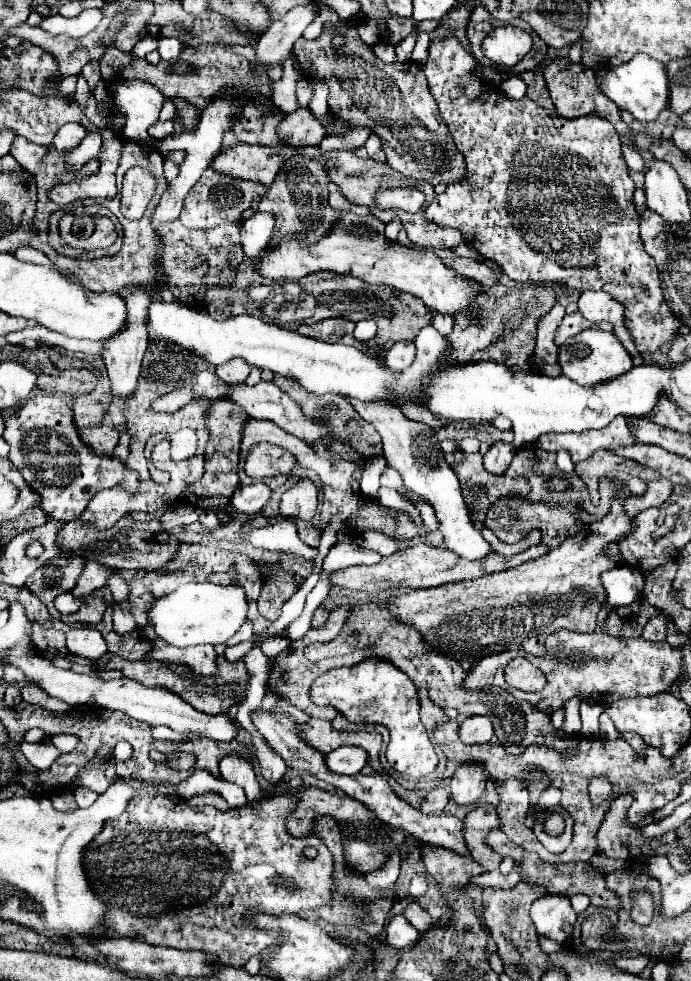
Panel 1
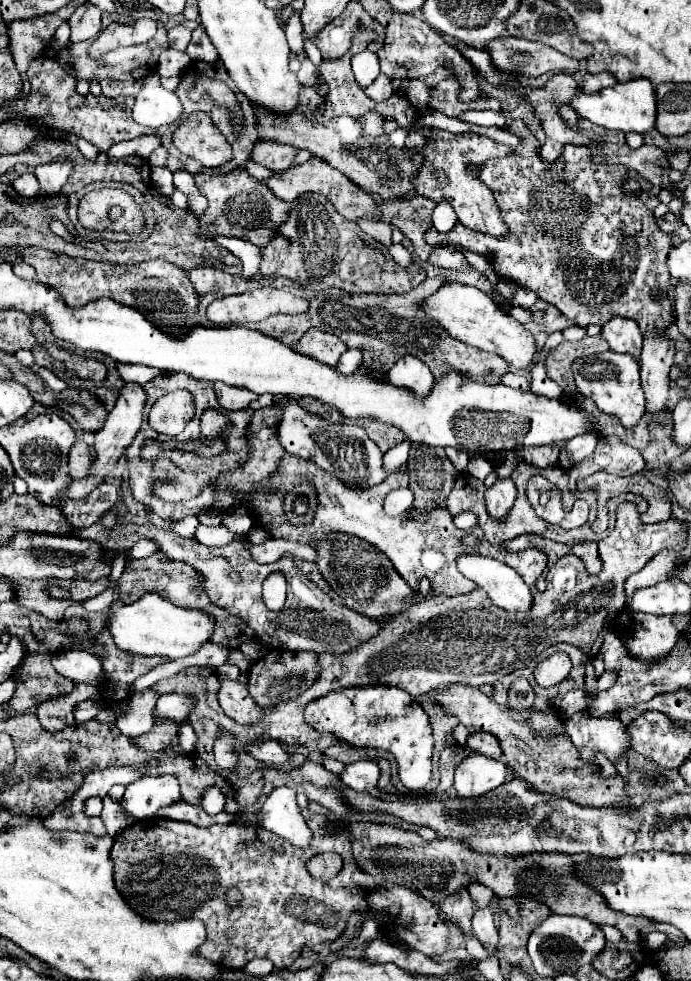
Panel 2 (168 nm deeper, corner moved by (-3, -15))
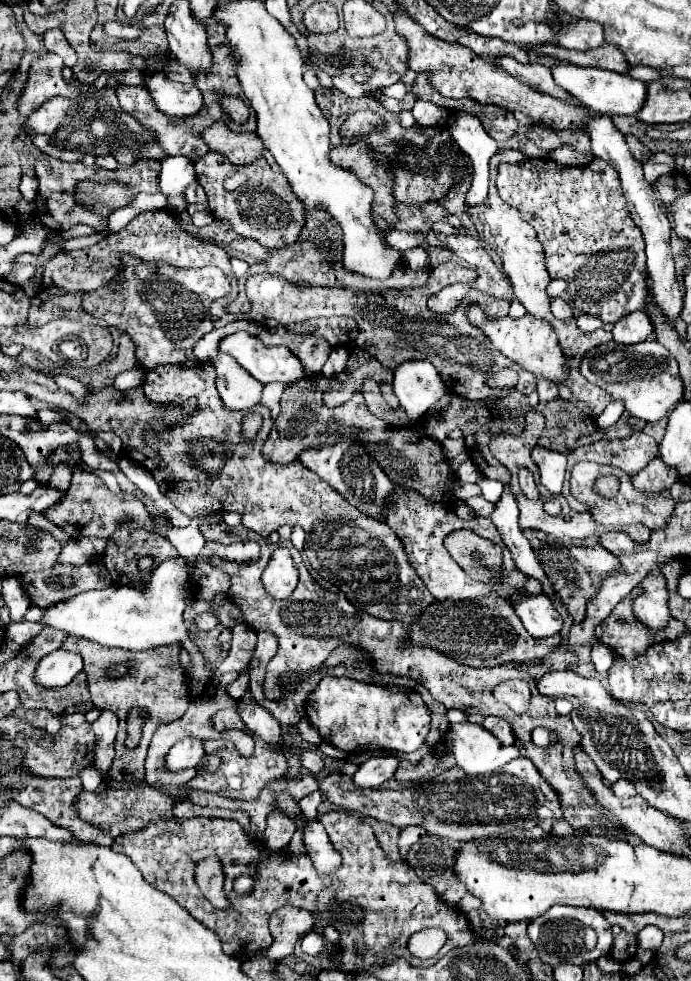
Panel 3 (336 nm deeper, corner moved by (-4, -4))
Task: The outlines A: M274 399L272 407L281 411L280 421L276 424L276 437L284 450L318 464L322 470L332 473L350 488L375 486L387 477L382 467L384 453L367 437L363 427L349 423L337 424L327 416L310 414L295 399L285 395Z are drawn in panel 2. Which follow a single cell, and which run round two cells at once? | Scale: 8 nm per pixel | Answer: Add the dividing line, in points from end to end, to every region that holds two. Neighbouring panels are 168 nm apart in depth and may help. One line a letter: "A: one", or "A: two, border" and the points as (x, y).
A: one

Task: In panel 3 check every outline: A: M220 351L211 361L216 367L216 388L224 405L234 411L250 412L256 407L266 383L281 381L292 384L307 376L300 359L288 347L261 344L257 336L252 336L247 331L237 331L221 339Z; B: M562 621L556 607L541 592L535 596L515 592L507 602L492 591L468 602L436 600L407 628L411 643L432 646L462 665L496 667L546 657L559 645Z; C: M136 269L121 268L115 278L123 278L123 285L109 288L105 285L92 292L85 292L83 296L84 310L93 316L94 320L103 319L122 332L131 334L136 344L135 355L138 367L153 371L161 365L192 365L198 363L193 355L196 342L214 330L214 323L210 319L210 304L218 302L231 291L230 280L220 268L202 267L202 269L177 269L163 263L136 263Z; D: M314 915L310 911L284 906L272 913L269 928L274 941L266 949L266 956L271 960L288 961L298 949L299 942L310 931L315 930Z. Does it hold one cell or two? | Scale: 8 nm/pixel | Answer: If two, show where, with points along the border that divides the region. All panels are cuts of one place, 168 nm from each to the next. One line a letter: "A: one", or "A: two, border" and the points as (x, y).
A: two, border (221, 352), (230, 355), (250, 375), (264, 385)
B: two, border (511, 602), (510, 604), (515, 615), (529, 634), (542, 638), (559, 635)
C: one
D: one

